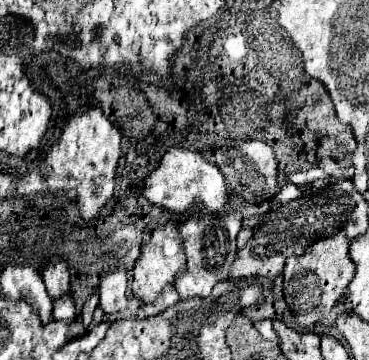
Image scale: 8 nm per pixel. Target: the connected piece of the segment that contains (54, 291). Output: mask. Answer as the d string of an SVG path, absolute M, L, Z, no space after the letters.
M61 256L51 258L43 268L41 276L51 298L59 298L61 294L69 292L69 270L67 270L67 262Z

